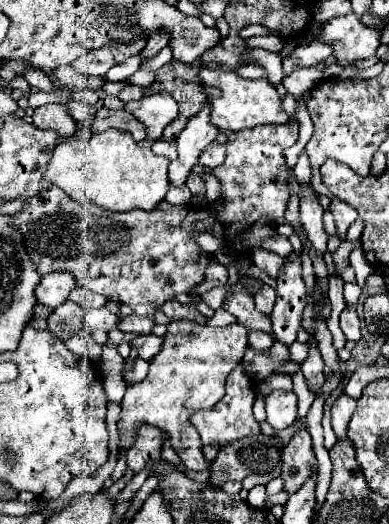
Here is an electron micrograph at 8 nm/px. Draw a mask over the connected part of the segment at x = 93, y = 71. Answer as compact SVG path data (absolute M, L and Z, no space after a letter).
M137 36L133 42L107 42L103 48L91 50L75 60L73 68L89 76L105 76L109 68L125 62L129 56L139 54L147 44L147 36Z

